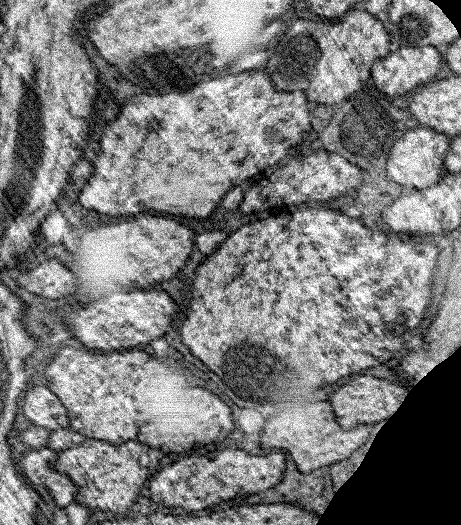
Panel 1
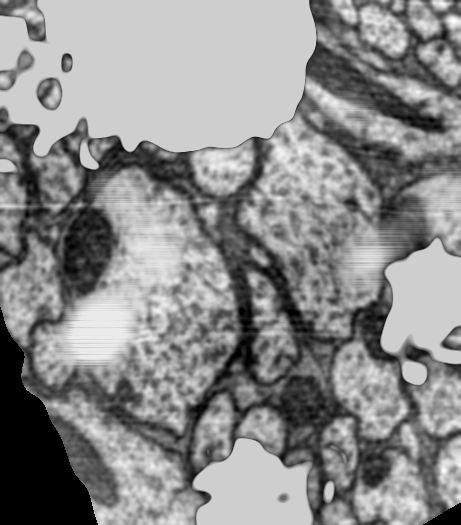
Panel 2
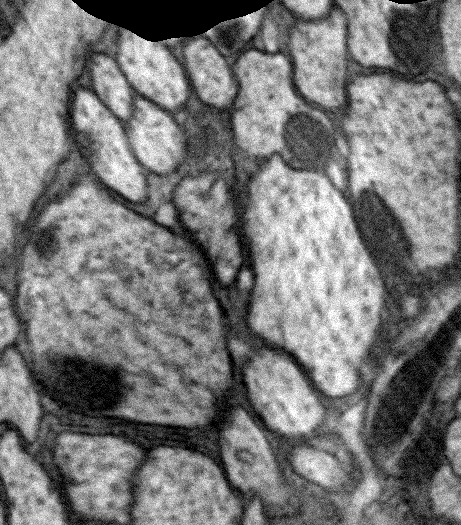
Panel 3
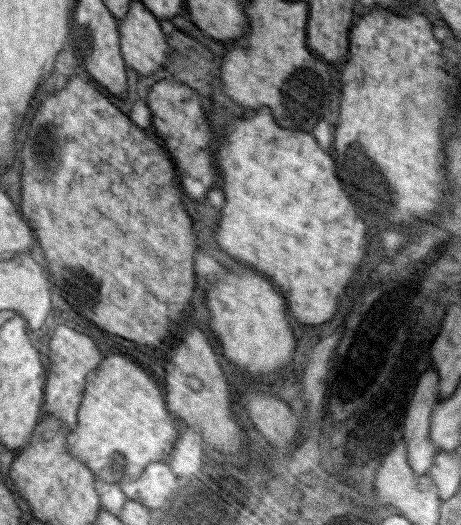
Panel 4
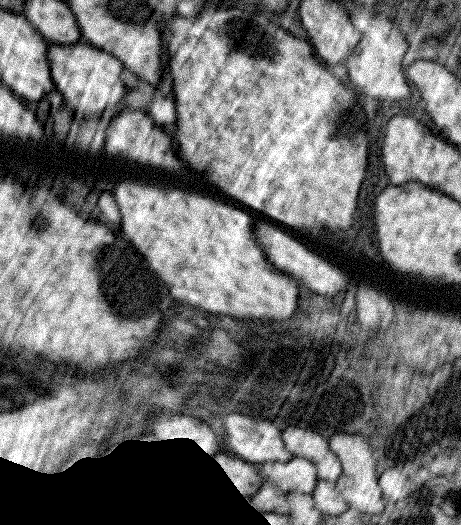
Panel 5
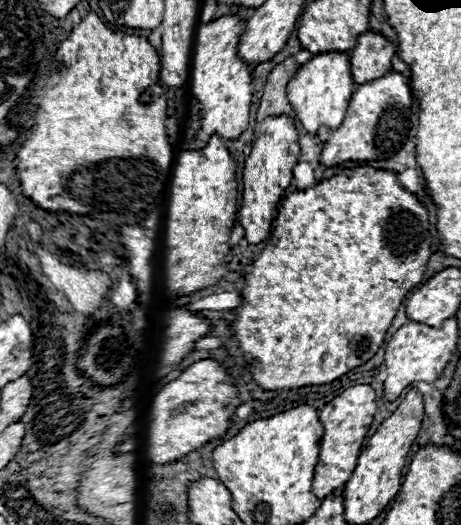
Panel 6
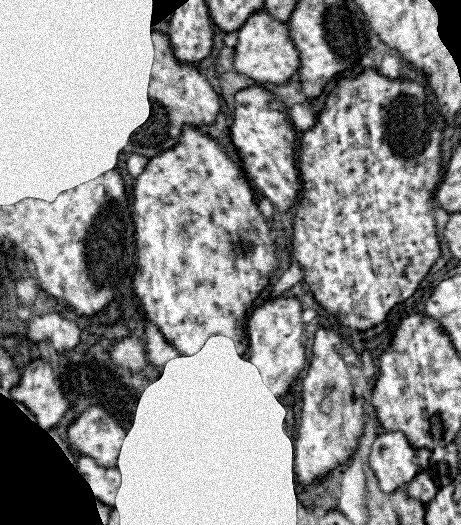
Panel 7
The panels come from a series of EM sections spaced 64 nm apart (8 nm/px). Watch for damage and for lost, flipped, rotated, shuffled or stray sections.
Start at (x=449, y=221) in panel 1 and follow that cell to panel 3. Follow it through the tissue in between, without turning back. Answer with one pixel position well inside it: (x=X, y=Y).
(x=99, y=138)

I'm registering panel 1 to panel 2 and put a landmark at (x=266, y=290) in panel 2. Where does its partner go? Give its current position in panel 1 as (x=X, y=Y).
(x=261, y=190)

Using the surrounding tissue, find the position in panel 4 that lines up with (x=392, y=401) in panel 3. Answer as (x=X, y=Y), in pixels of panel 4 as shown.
(x=366, y=337)

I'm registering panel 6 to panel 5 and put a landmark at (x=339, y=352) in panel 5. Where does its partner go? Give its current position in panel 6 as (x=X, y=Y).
(x=122, y=400)

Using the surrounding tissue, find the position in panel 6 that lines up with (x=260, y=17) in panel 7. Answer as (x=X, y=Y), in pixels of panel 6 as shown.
(x=339, y=62)

